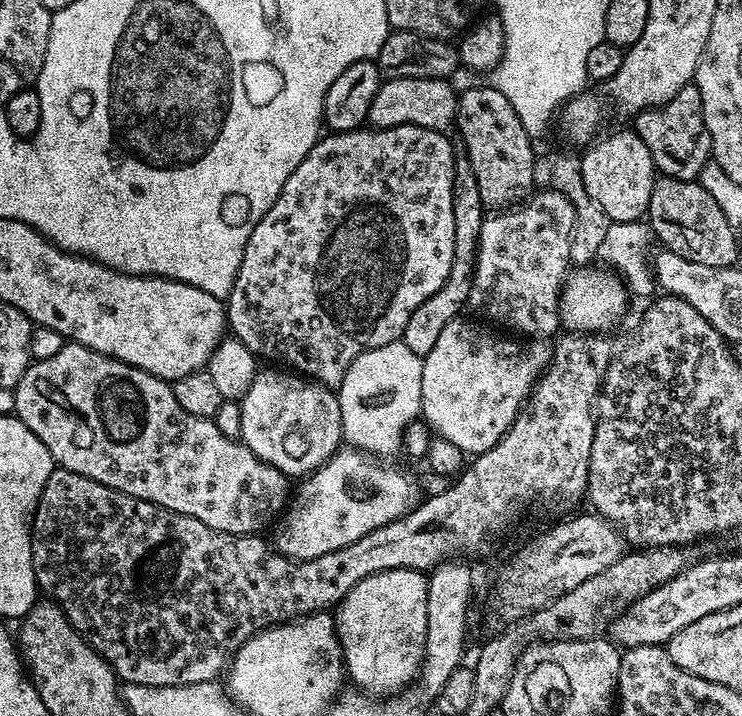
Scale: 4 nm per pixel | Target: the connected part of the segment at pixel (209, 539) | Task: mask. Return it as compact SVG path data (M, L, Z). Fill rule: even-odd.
M59 466L53 467L50 478L46 478L46 486L40 495L36 507L36 515L32 518L32 565L36 571L36 583L41 589L49 592L51 599L57 605L66 609L66 615L76 630L82 629L84 620L88 623L86 639L101 657L116 673L125 685L141 684L165 688L179 684L194 684L204 681L215 681L225 671L230 657L243 646L261 628L269 627L276 621L300 618L315 610L328 608L332 602L339 603L352 588L362 580L375 577L377 574L387 573L389 570L431 570L441 563L442 556L432 549L432 524L428 518L421 518L415 522L407 520L394 521L390 525L374 529L366 534L356 544L328 553L324 557L295 562L277 551L268 553L270 544L263 540L263 535L249 534L235 536L229 532L215 532L210 526L198 522L198 518L190 518L186 514L178 514L166 510L157 504L146 502L142 498L134 498L125 492L114 490L110 486L102 486L102 482L94 482L94 478L86 478L82 474L74 474L70 470Z

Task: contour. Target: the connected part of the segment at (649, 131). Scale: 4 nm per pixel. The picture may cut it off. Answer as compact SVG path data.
M696 83L682 86L682 90L678 90L678 94L674 94L674 98L670 98L670 102L636 113L634 123L636 123L634 124L635 132L640 135L642 142L646 142L646 150L650 150L650 158L663 175L673 176L679 180L696 180L710 161L712 143L702 114L702 94Z

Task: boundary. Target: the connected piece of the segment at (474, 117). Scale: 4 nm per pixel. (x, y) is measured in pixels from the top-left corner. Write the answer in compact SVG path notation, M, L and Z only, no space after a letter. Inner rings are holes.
M495 86L488 88L468 88L459 93L456 102L455 127L460 127L460 136L464 139L463 151L468 153L470 166L474 166L474 178L478 178L478 190L482 194L485 206L508 206L520 202L529 195L528 187L532 184L532 171L536 164L532 161L534 141L526 134L518 114L514 114L514 106L506 102L504 95Z

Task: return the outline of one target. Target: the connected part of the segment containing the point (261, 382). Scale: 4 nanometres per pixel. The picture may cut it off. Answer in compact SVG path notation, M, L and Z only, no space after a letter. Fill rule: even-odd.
M268 368L257 371L256 377L248 388L248 393L240 400L242 410L242 430L239 439L259 460L273 464L278 471L289 478L303 477L312 473L329 460L342 444L342 414L339 395L329 385L319 383L288 370L275 372Z

